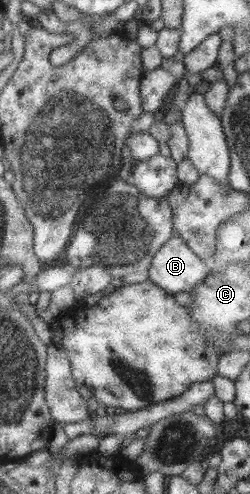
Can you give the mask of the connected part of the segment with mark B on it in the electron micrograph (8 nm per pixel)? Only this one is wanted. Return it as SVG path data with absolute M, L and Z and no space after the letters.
M175 230L170 242L155 255L150 275L151 281L173 295L191 292L208 273L209 263L195 256L190 245Z

